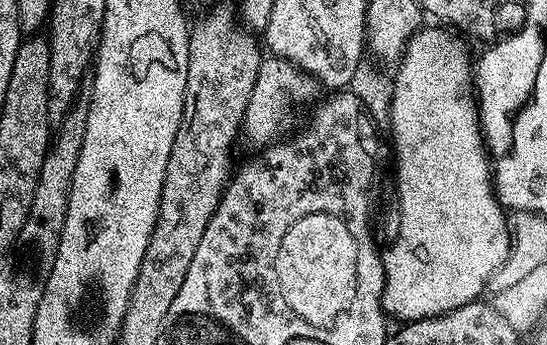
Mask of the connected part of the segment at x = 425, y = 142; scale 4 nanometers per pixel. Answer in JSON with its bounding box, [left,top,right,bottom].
[382,26,512,322]

